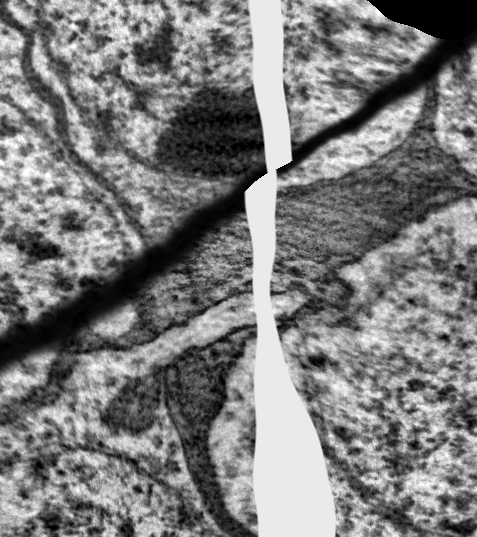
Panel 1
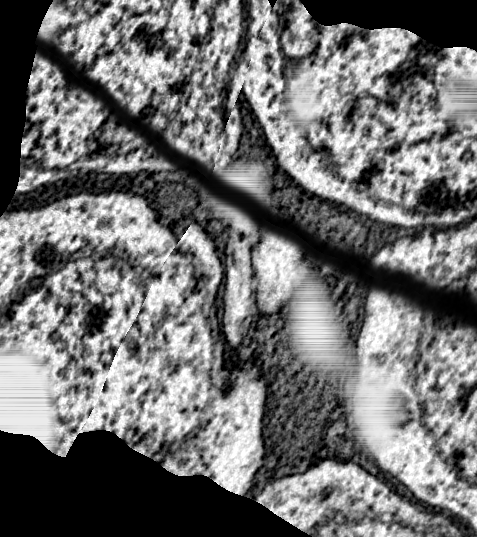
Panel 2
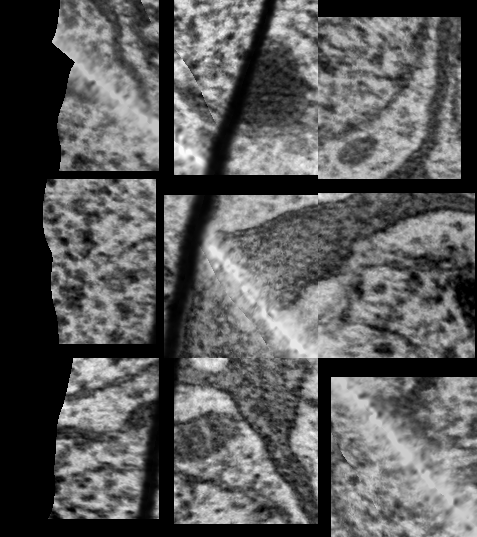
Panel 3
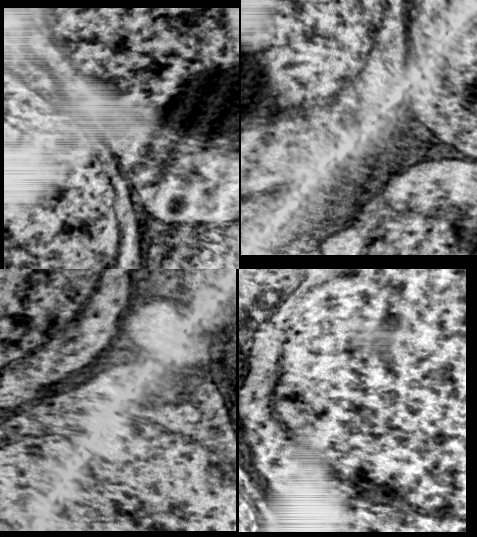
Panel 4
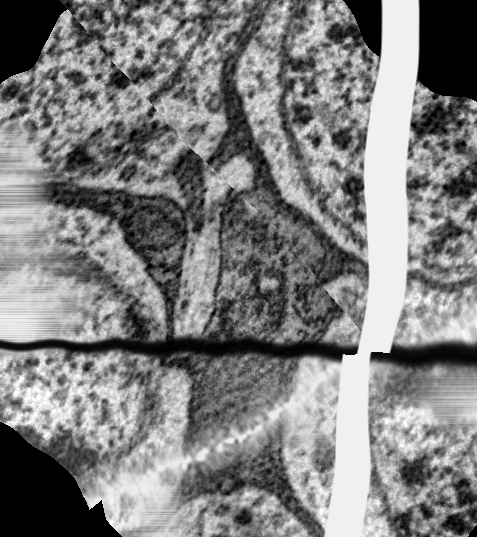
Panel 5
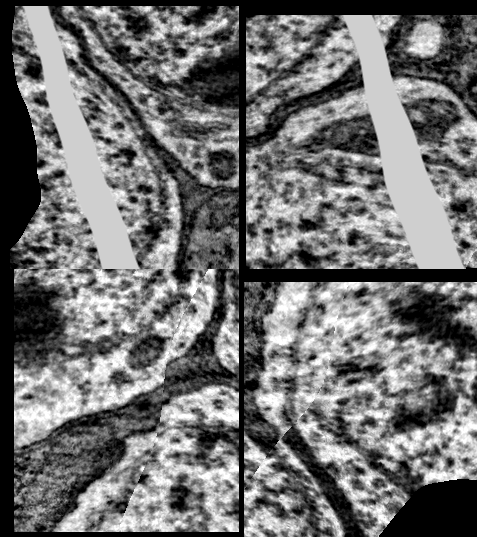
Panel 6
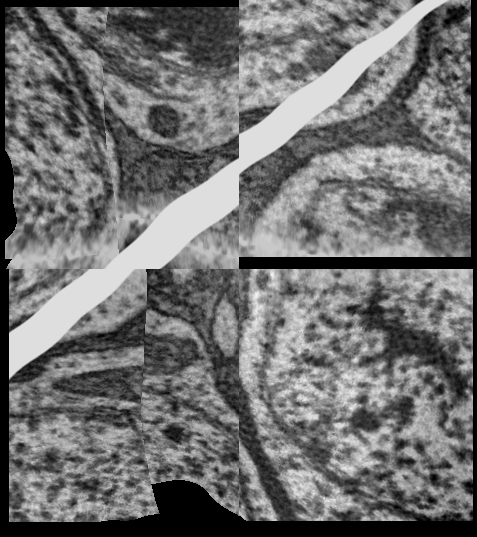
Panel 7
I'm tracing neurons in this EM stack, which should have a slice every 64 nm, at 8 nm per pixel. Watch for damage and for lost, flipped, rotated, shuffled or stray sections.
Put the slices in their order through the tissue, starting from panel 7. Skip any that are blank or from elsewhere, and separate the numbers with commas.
7, 6, 3, 4, 1, 5, 2

